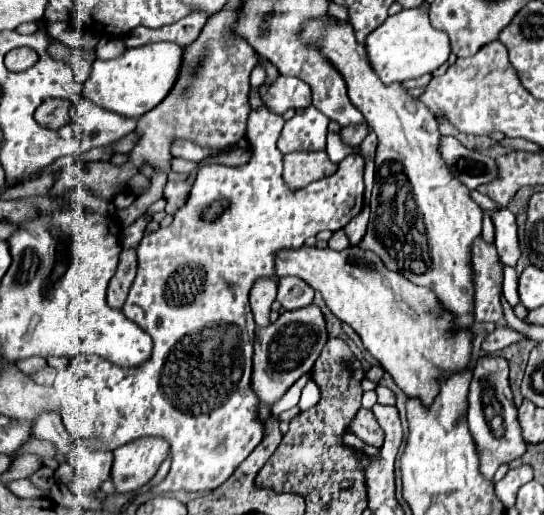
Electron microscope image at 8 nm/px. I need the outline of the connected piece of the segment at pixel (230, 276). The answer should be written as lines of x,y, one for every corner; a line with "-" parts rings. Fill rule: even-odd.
264,102
260,108
256,110
250,110
250,116
248,116
248,124
246,124
246,139
249,142
250,149
252,150
252,156
250,160
244,164
244,166
238,166
238,168
228,168
228,166
220,166
220,164
210,164
210,166
204,166
200,168
198,176
196,176
196,182
192,186
192,192
190,192
190,198
186,200
186,204
174,214
174,220
168,228
158,228
156,232
148,234
142,238
142,242
138,244
136,248
136,254
138,254
138,272
136,272
136,278
134,278
134,284
130,288
130,294
128,294
128,300
122,308
122,312
132,318
142,330
146,330
152,338
154,338
154,350
152,350
152,358
142,364
142,368
120,368
120,366
114,366
110,364
108,360
100,358
100,356
76,356
70,360
68,368
64,370
64,386
66,386
66,398
64,400
72,400
72,404
78,404
80,406
80,412
84,418
88,418
90,422
94,422
95,426
95,438
89,440
83,440
81,438
75,438
75,445
84,445
92,450
114,450
130,440
136,440
136,438
142,438
142,436
158,436
158,438
166,438
166,442
172,446
172,468
168,472
168,476
164,478
162,484
154,486
152,492
154,494
166,494
166,492
176,492
176,490
208,490
212,492
214,488
218,488
226,478
230,478
230,474
240,466
240,462
256,448
258,442
262,442
262,422
258,418
258,406
260,406
260,400
256,398
256,392
252,390
252,354
254,354
254,316
252,316
252,310
248,306
248,294
252,290
252,282
256,282
256,278
270,278
276,274
276,254
280,250
296,250
300,246
304,246
304,240
310,238
310,236
316,236
318,232
322,230
330,230
330,232
336,232
340,228
344,228
356,214
360,214
360,210
364,206
364,158
360,154
350,154
346,156
340,164
338,164
338,170
328,176
328,178
322,178
318,182
312,182
310,186
302,188
302,190
288,190
284,186
284,180
282,177
283,171
283,154
280,154
280,150
276,148
277,141
284,126
284,118
282,114
276,114
272,112
-
214,202
228,202
228,208
222,210
222,214
216,218
216,220
206,220
206,212
208,208
214,204

